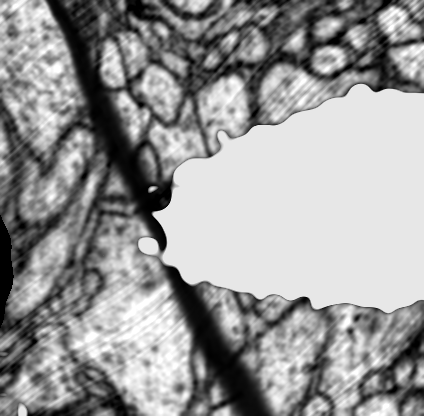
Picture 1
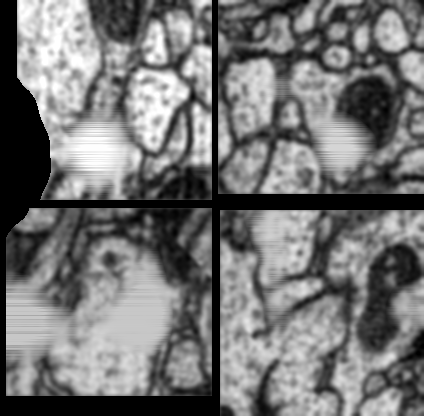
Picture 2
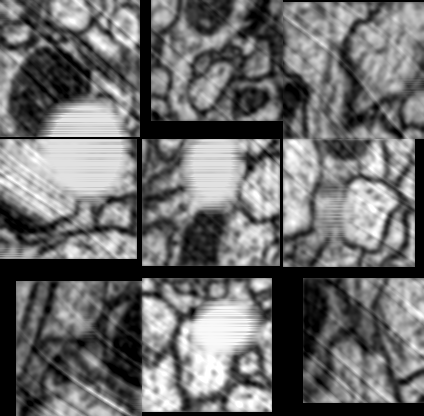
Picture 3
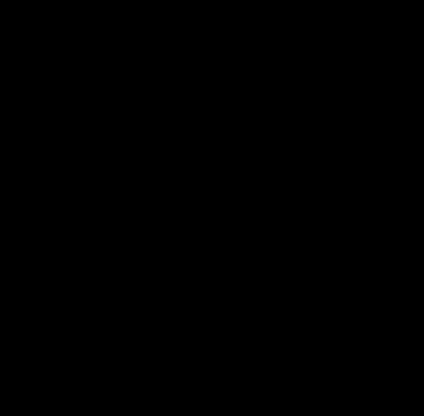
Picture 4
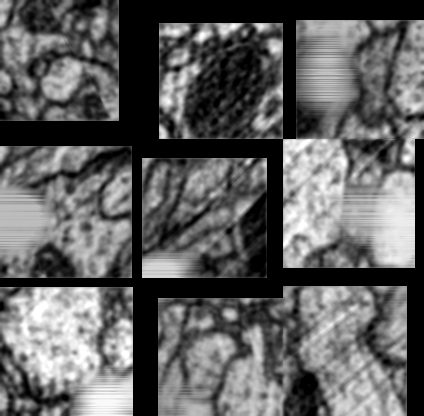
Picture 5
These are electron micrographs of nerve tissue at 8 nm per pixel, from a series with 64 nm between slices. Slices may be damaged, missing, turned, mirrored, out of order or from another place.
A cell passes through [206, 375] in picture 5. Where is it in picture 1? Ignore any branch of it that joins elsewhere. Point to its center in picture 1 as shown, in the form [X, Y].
[158, 88]

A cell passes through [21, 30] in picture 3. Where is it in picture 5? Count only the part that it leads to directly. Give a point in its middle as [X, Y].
[180, 56]

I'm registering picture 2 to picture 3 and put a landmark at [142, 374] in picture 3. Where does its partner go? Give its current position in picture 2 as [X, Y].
[202, 124]

